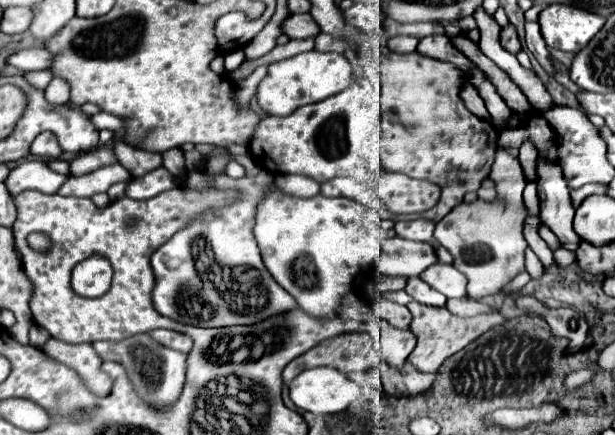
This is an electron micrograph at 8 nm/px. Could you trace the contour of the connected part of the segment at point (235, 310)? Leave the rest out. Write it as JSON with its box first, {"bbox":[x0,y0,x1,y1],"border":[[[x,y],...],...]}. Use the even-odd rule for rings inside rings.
{"bbox":[151,171,297,327],"border":[[[261,171],[255,179],[235,179],[235,185],[221,189],[235,189],[235,203],[217,209],[205,209],[201,215],[195,215],[181,231],[175,233],[173,239],[169,239],[151,255],[151,267],[155,273],[153,307],[157,313],[177,323],[195,327],[229,327],[253,325],[275,313],[297,307],[293,297],[265,269],[257,241],[253,237],[259,189],[269,181],[273,181],[269,171]],[[197,237],[203,237],[213,251],[213,267],[209,269],[211,275],[203,275],[197,269],[197,259],[193,255],[193,243]]]}

